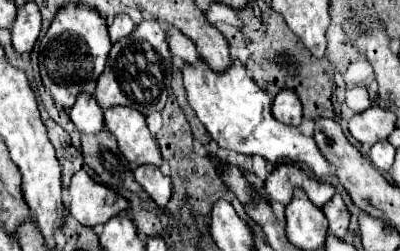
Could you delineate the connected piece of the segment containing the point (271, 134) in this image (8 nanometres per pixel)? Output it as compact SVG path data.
M235 61L229 73L213 73L205 63L199 67L183 67L183 83L187 89L187 99L199 121L205 125L209 135L217 141L219 147L231 149L243 155L261 155L273 165L297 163L307 167L317 179L327 181L335 177L335 165L329 163L315 145L313 137L303 135L297 127L289 127L277 121L271 113L273 99L255 85L255 81L245 75L245 67Z

